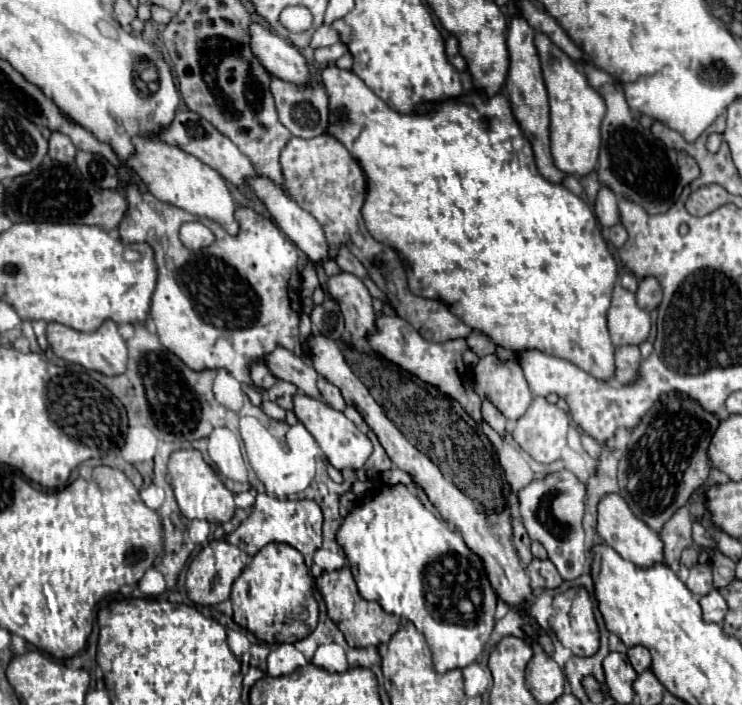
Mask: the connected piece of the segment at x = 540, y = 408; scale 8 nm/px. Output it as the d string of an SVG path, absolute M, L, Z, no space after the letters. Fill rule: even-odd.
M536 397L528 411L516 421L512 437L532 459L554 463L566 447L568 425L570 417L562 409L544 397Z

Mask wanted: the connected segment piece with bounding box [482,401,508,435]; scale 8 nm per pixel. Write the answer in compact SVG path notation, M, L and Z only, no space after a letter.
M484 401L482 403L482 417L484 417L484 421L496 431L496 433L500 433L500 435L506 435L506 419L504 419L504 415L490 403L490 401Z

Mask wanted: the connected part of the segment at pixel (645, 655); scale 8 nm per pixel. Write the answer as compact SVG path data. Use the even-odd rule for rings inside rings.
M640 645L628 649L628 659L630 659L632 667L634 667L638 673L646 671L646 669L650 667L650 661L652 661L652 659L650 659L650 651L648 651L646 647L640 647Z

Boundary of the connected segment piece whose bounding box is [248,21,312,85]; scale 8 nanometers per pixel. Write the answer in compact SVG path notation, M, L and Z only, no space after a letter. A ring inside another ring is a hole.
M256 21L248 25L248 37L252 43L252 53L270 75L298 85L308 85L312 81L306 59L292 43L274 35Z

